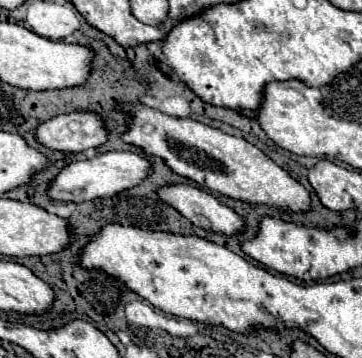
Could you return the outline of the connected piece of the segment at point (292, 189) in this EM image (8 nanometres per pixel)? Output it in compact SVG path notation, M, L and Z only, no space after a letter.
M124 105L122 109L134 113L132 125L122 135L122 139L144 149L150 155L162 157L174 173L188 177L200 187L218 191L220 195L236 201L266 205L276 211L308 213L312 209L310 193L294 177L290 177L288 171L276 165L270 157L266 157L258 147L254 147L246 139L226 135L194 119L170 117L148 105Z

